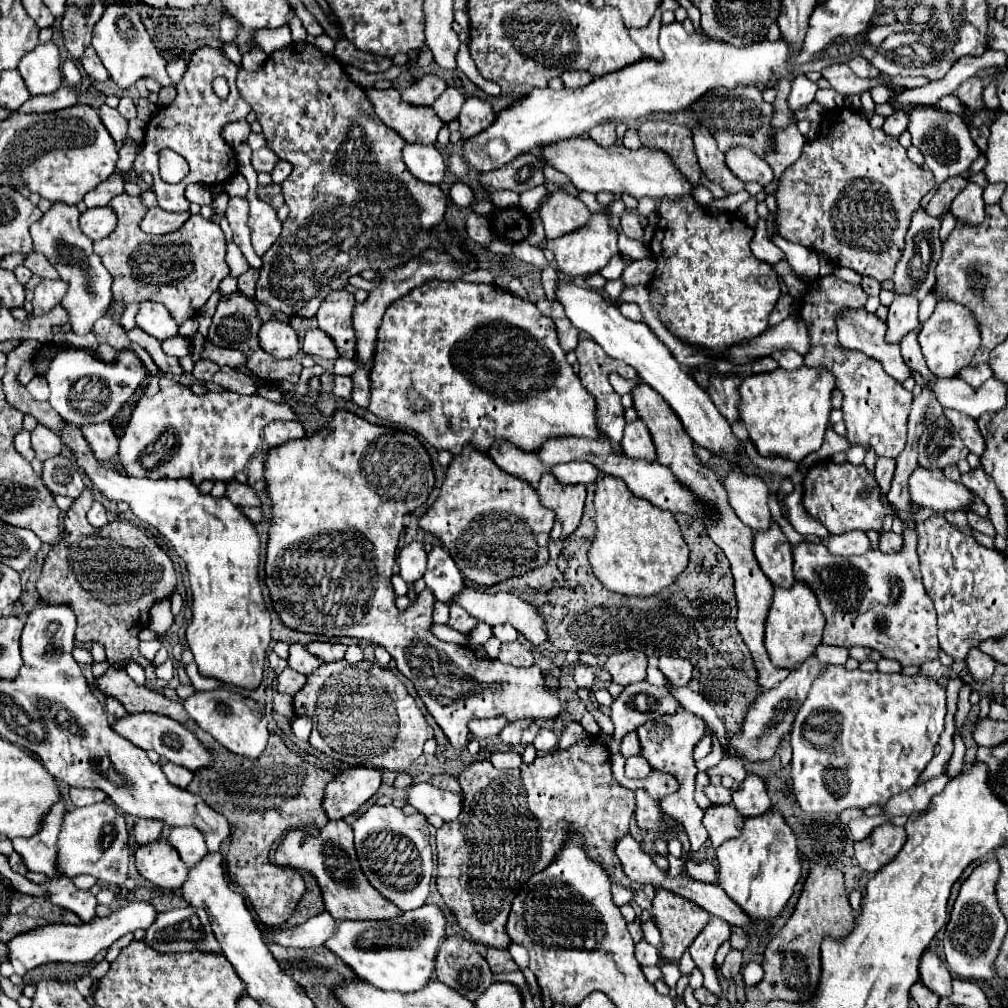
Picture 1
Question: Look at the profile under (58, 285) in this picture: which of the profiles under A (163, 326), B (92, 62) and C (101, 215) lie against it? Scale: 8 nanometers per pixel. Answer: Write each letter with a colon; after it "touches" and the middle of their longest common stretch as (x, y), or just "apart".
A: apart
B: apart
C: apart

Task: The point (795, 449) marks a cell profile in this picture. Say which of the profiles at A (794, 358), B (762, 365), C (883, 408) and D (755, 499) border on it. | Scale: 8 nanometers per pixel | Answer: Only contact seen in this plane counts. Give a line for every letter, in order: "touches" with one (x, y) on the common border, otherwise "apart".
A: touches (791, 369)
B: touches (765, 371)
C: touches (826, 368)
D: apart

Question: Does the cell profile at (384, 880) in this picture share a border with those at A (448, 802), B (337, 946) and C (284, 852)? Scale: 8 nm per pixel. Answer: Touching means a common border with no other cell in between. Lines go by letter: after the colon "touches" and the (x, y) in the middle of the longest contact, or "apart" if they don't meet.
A: touches (421, 814)
B: touches (413, 909)
C: touches (367, 878)

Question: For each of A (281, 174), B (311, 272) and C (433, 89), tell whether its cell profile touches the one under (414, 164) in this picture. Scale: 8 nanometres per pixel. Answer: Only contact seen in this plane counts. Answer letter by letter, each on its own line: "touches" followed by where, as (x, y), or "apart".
A: apart
B: touches (411, 172)
C: apart

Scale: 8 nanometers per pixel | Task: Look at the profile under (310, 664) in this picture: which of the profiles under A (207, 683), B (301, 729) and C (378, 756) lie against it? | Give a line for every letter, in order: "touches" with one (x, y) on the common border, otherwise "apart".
A: apart
B: apart
C: touches (317, 669)

